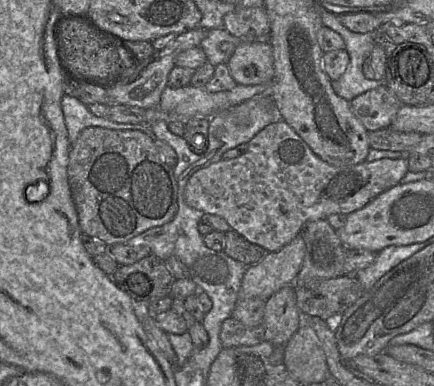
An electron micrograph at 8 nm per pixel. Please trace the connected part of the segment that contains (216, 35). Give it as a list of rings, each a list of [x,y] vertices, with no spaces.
[[[224,28],[208,30],[205,38],[200,43],[207,62],[213,66],[227,64],[240,39],[231,35]]]

